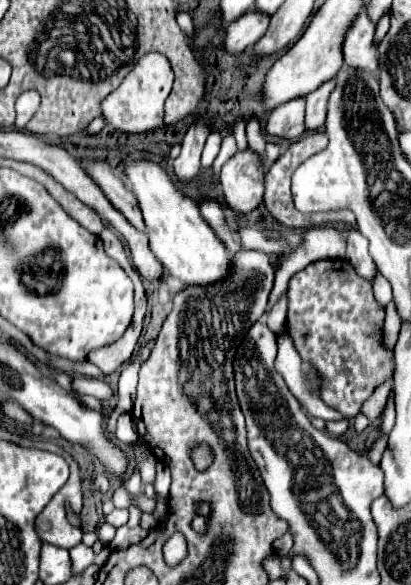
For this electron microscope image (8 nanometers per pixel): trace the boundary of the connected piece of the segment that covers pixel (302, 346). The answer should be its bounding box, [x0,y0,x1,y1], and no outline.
[287,260,393,418]

